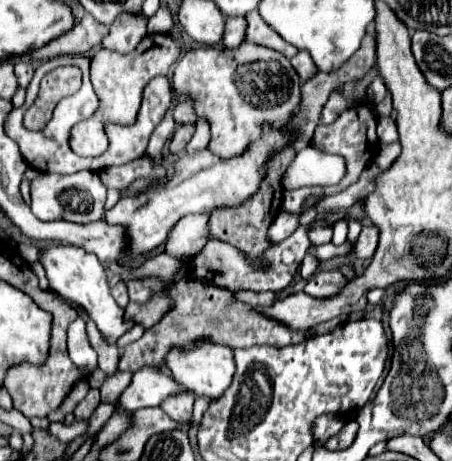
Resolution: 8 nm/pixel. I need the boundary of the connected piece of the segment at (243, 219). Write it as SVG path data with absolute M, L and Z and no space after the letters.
M291 147L275 153L271 157L271 161L267 161L267 171L265 171L267 175L263 177L259 191L251 199L247 199L247 203L243 203L243 207L227 207L227 211L213 211L211 223L209 223L211 239L221 239L221 241L227 241L227 243L239 247L245 255L249 255L257 263L261 259L263 251L269 247L267 229L269 229L271 221L275 219L275 215L277 215L275 211L279 209L279 203L281 203L281 195L283 195L281 177L293 159L295 159L295 149L291 149Z

